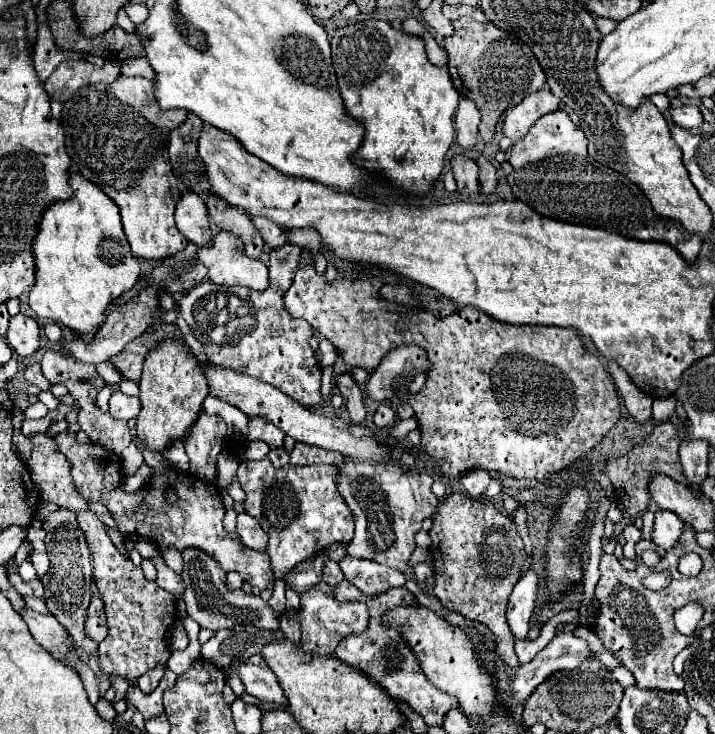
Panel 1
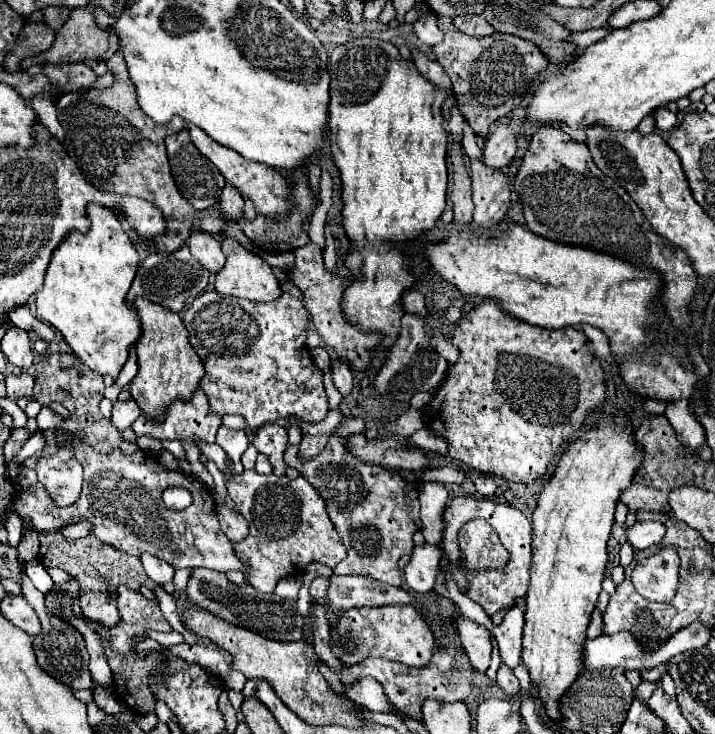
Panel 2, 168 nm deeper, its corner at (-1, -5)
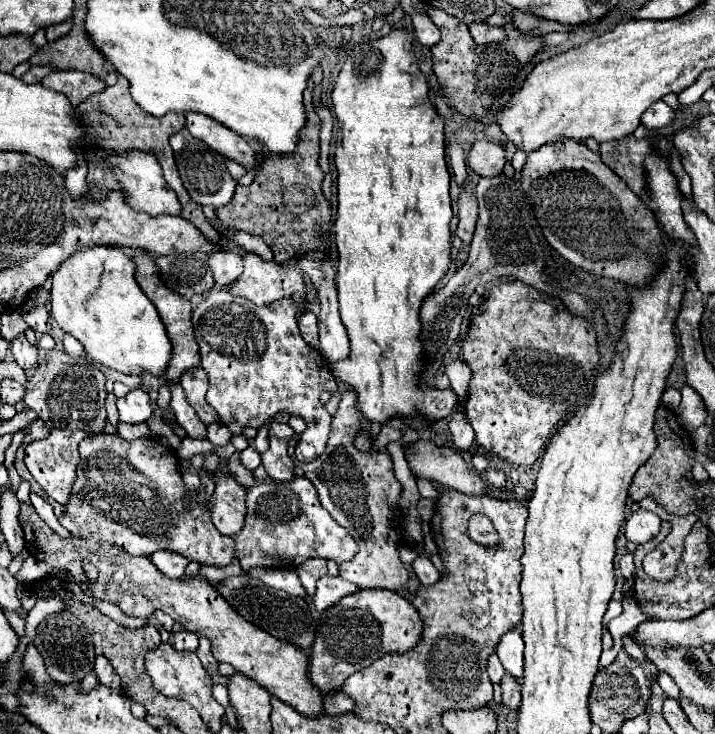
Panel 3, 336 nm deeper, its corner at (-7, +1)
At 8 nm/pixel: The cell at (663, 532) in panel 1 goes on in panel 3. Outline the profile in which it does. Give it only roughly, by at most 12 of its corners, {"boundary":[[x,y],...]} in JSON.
{"boundary":[[637,510],[625,522],[625,536],[645,544],[661,530],[661,518]]}

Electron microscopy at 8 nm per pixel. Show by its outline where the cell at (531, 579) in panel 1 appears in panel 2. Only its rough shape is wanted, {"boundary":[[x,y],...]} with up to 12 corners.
{"boundary":[[513,606],[493,628],[505,666],[521,660],[523,610]]}

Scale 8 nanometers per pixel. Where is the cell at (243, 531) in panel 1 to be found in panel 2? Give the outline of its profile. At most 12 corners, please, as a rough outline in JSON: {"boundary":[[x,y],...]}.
{"boundary":[[227,504],[215,506],[223,534],[243,540],[249,526],[241,514]]}

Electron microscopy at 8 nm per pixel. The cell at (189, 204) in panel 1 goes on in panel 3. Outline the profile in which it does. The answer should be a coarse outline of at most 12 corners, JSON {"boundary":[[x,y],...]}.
{"boundary":[[213,250],[207,264],[227,288],[243,272],[239,250]]}

